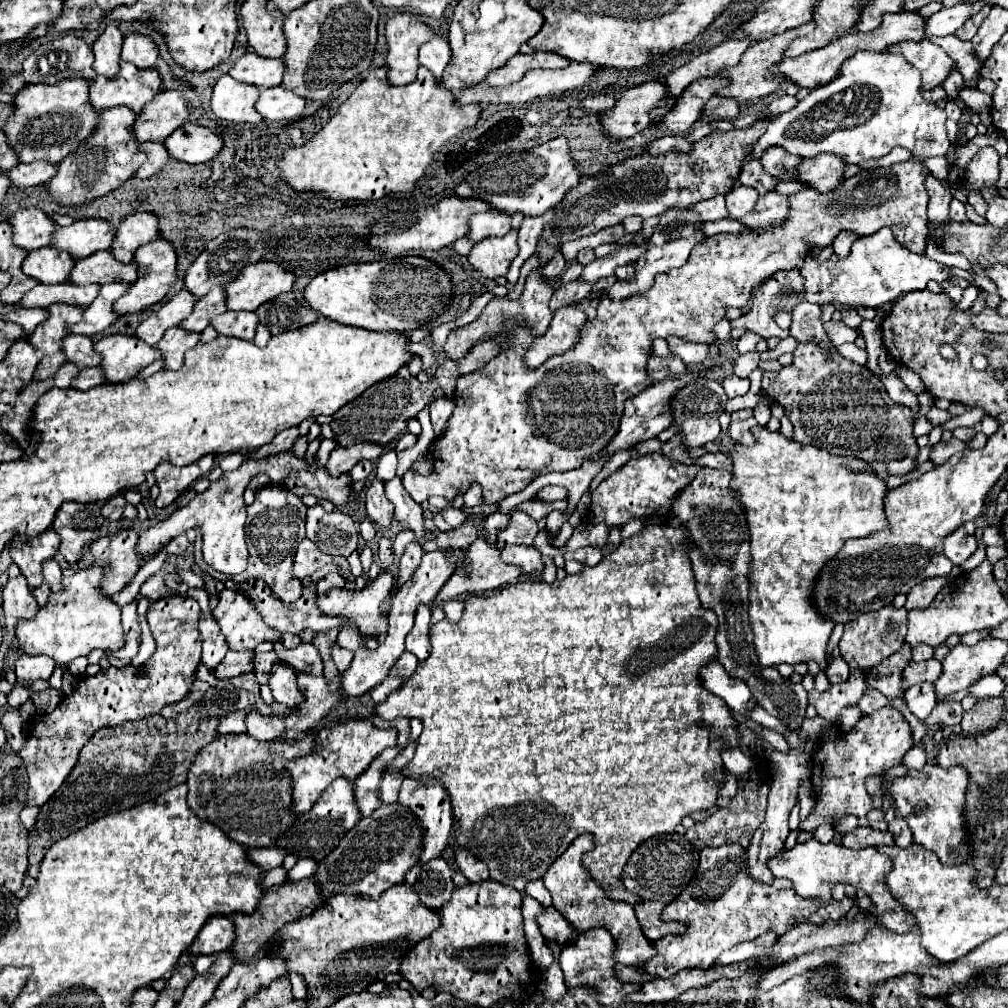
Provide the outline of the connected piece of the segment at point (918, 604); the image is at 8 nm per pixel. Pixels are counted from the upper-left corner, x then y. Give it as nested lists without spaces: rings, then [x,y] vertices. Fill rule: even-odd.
[[[934,578],[934,580],[926,580],[926,582],[914,586],[910,590],[910,594],[908,594],[908,600],[906,600],[906,606],[904,608],[908,612],[910,610],[916,610],[916,608],[926,610],[932,604],[934,596],[944,588],[944,584],[946,584],[946,578]]]

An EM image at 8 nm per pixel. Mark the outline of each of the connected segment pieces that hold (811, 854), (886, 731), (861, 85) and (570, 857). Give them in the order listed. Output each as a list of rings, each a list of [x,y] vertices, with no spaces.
[[[814,838],[804,842],[804,844],[796,844],[790,852],[780,852],[778,856],[770,858],[768,862],[770,870],[774,876],[784,876],[790,878],[794,884],[796,894],[812,898],[818,896],[824,902],[830,900],[830,884],[832,882],[850,882],[856,888],[864,890],[864,894],[868,894],[876,906],[876,912],[880,914],[882,926],[888,930],[894,930],[898,934],[910,932],[916,926],[916,916],[906,910],[898,898],[892,896],[890,888],[886,886],[886,874],[892,868],[890,858],[886,858],[884,854],[880,854],[876,848],[862,848],[862,850],[852,850],[842,846],[840,842],[828,842],[828,844],[820,844]]]
[[[892,704],[870,716],[862,716],[856,724],[856,730],[852,734],[842,734],[836,742],[822,738],[822,746],[814,756],[812,770],[816,806],[812,808],[808,820],[802,824],[802,830],[814,832],[820,824],[838,822],[842,816],[848,814],[856,818],[866,818],[866,814],[874,808],[872,798],[868,796],[868,790],[864,786],[866,778],[898,766],[904,754],[912,748],[912,744],[912,728],[902,712],[896,710]]]
[[[862,50],[842,64],[842,70],[832,82],[814,88],[792,110],[776,116],[774,122],[770,122],[766,134],[754,144],[754,152],[750,154],[750,158],[758,158],[762,150],[766,150],[768,146],[784,146],[790,154],[800,158],[812,158],[822,152],[832,152],[842,156],[850,164],[860,164],[862,160],[880,158],[888,154],[894,146],[902,146],[910,150],[916,158],[944,156],[950,146],[944,122],[946,122],[946,112],[922,98],[920,70],[912,68],[902,55]]]
[[[582,834],[578,836],[570,846],[568,850],[548,868],[548,872],[544,874],[544,886],[550,890],[552,894],[552,906],[564,916],[568,918],[570,924],[578,926],[578,930],[586,932],[590,928],[596,928],[596,926],[602,926],[606,928],[616,944],[618,944],[618,952],[616,952],[616,962],[620,964],[628,964],[628,966],[636,966],[636,964],[644,964],[648,962],[654,954],[656,954],[656,948],[654,948],[654,942],[650,942],[636,916],[634,916],[634,908],[630,904],[624,904],[624,902],[618,902],[618,900],[610,900],[606,894],[604,894],[604,888],[592,878],[592,874],[584,868],[582,864],[582,858],[586,852],[590,852],[594,848],[594,836],[590,834]]]

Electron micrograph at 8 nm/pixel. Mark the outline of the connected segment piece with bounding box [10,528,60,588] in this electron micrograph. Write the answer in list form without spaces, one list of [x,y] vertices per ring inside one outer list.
[[[48,528],[44,534],[32,540],[22,540],[20,536],[16,536],[10,542],[10,556],[26,576],[30,588],[36,588],[42,584],[44,580],[42,564],[48,558],[56,556],[58,546],[60,546],[60,538],[54,528]]]

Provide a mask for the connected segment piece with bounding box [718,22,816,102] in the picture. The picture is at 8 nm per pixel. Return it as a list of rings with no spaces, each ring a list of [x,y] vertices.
[[[808,22],[808,24],[802,24],[798,28],[792,28],[792,30],[786,30],[784,34],[776,34],[768,40],[760,40],[760,42],[754,42],[744,54],[742,54],[742,60],[732,66],[730,70],[724,70],[722,74],[718,76],[724,76],[724,78],[730,78],[730,86],[726,86],[724,90],[720,90],[718,94],[720,96],[734,96],[734,98],[740,98],[740,102],[746,102],[746,100],[756,100],[756,98],[764,98],[772,92],[776,92],[780,88],[782,82],[786,82],[786,76],[782,74],[772,74],[770,72],[770,66],[776,66],[782,62],[784,58],[784,50],[786,46],[790,46],[792,40],[796,40],[798,36],[804,36],[804,34],[810,34],[812,30],[816,28],[816,22]]]

